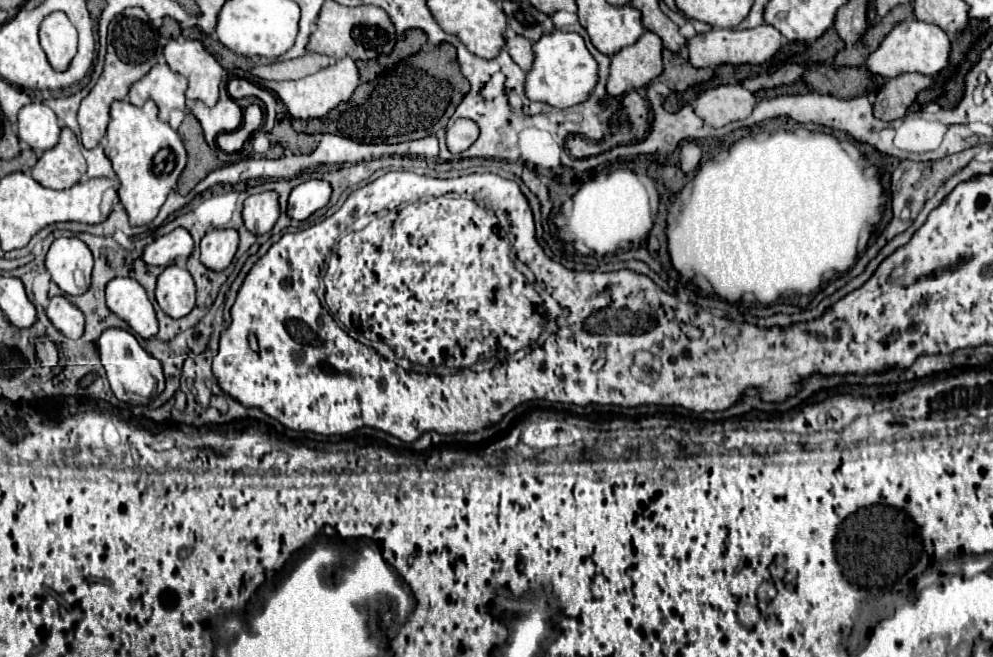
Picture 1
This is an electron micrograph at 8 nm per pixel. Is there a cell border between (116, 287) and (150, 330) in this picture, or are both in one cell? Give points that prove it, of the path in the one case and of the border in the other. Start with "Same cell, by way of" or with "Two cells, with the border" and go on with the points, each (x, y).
Same cell, by way of (153, 326)

